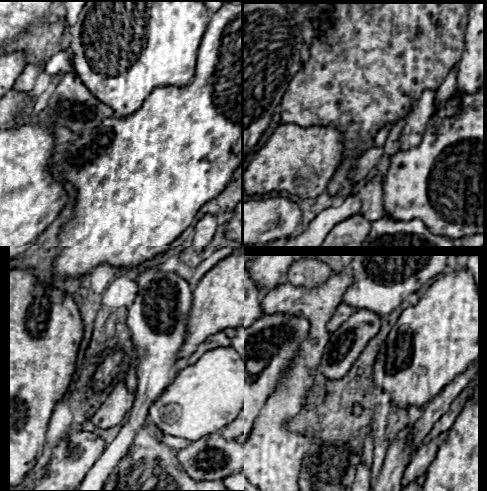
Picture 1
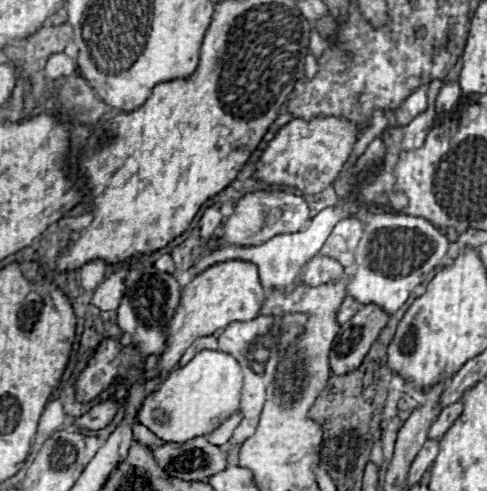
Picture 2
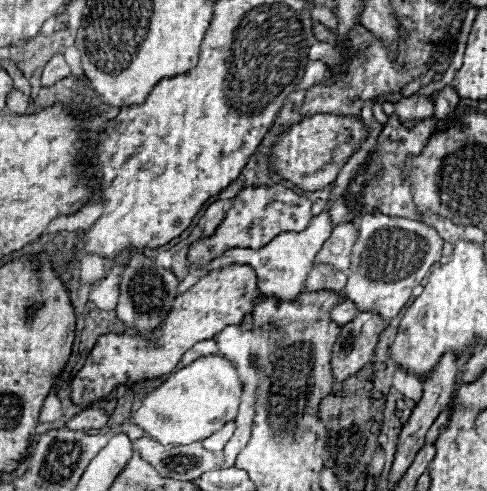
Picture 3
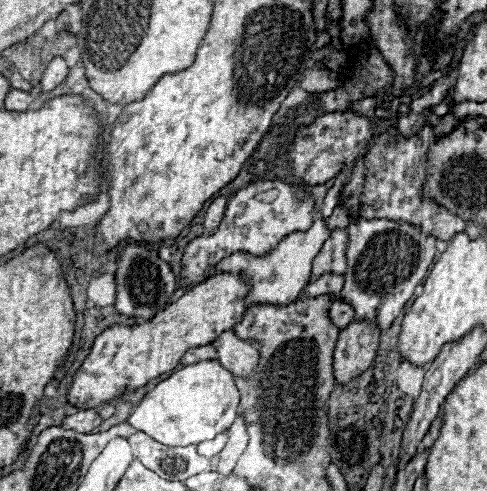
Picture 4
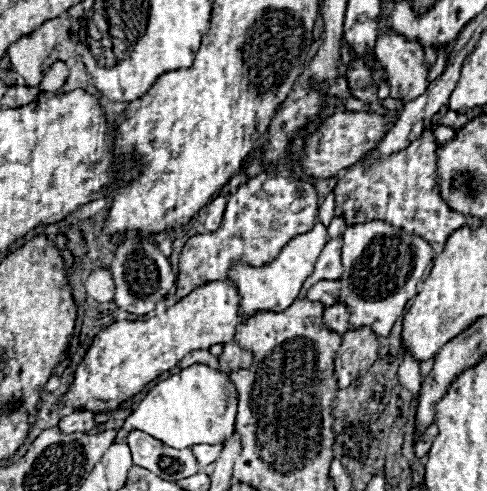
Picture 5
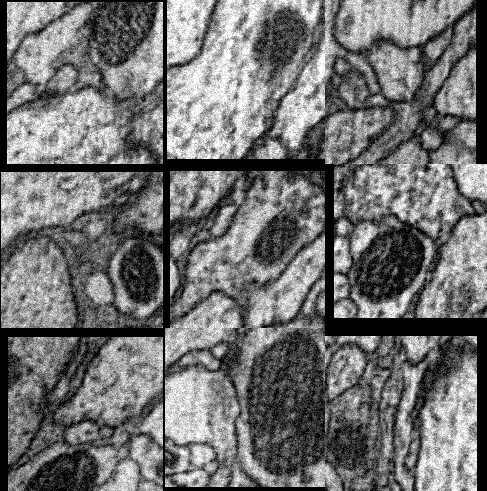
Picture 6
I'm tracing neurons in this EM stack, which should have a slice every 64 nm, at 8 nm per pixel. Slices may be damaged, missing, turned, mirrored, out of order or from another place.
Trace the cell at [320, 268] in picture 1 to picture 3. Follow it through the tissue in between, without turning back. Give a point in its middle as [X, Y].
[323, 278]

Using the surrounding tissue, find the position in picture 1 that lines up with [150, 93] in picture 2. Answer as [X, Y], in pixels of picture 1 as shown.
[147, 95]

